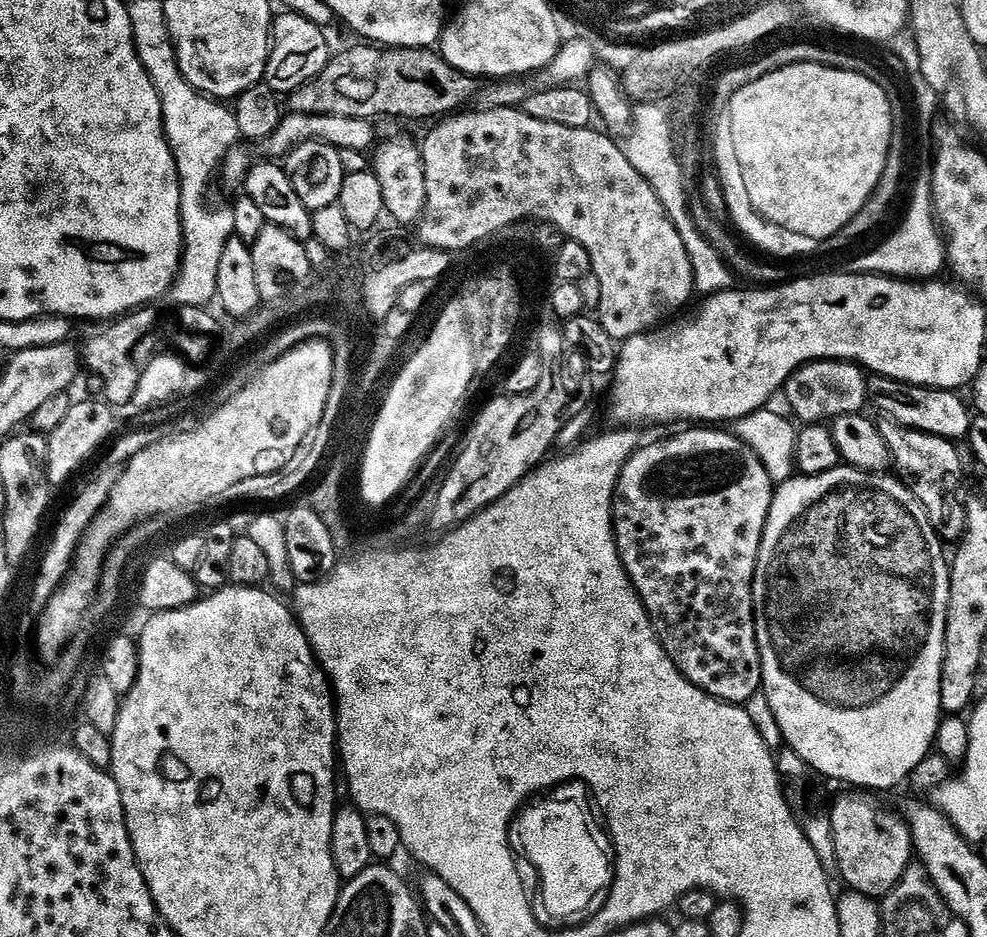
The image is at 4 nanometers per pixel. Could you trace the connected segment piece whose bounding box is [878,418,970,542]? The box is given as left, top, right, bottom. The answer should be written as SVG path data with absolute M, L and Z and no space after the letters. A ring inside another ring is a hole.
M884 418L881 421L879 421L878 427L882 438L886 438L886 446L892 455L892 463L897 469L900 467L901 473L899 472L899 475L910 485L913 494L918 498L918 502L922 502L930 522L936 528L937 537L945 542L951 542L951 540L958 542L964 537L966 530L966 510L970 499L970 493L964 489L964 464L960 461L959 450L956 449L959 447L953 441L941 436L919 432L914 428L904 428L895 420Z

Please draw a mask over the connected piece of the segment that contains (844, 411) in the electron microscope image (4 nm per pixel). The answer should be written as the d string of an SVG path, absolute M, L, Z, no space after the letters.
M813 360L789 378L782 392L788 395L788 404L796 411L795 419L805 426L863 413L864 403L870 400L870 380L859 364L847 360Z

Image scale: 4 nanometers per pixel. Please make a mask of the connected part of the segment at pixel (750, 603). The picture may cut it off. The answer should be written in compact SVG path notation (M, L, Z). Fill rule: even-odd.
M692 426L689 432L680 432L669 440L660 440L657 444L645 443L636 449L621 463L614 481L614 499L612 501L612 530L616 533L616 549L620 555L622 566L628 575L628 581L640 595L644 609L648 611L650 622L656 631L656 638L666 650L666 654L691 684L698 686L708 696L725 700L727 704L747 705L761 691L762 658L756 633L756 607L754 606L754 574L758 566L758 554L762 546L762 538L766 530L766 522L770 514L770 506L774 495L774 485L770 474L766 474L766 466L758 458L758 454L749 444L731 431L719 432L716 426Z

